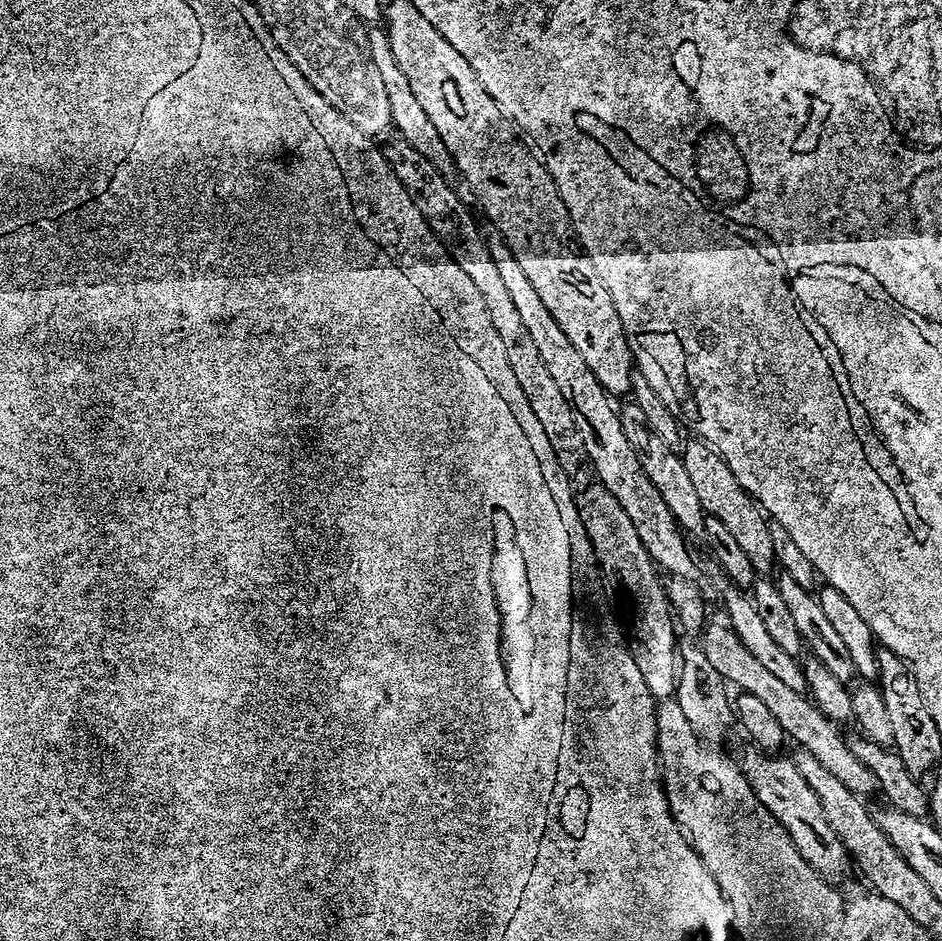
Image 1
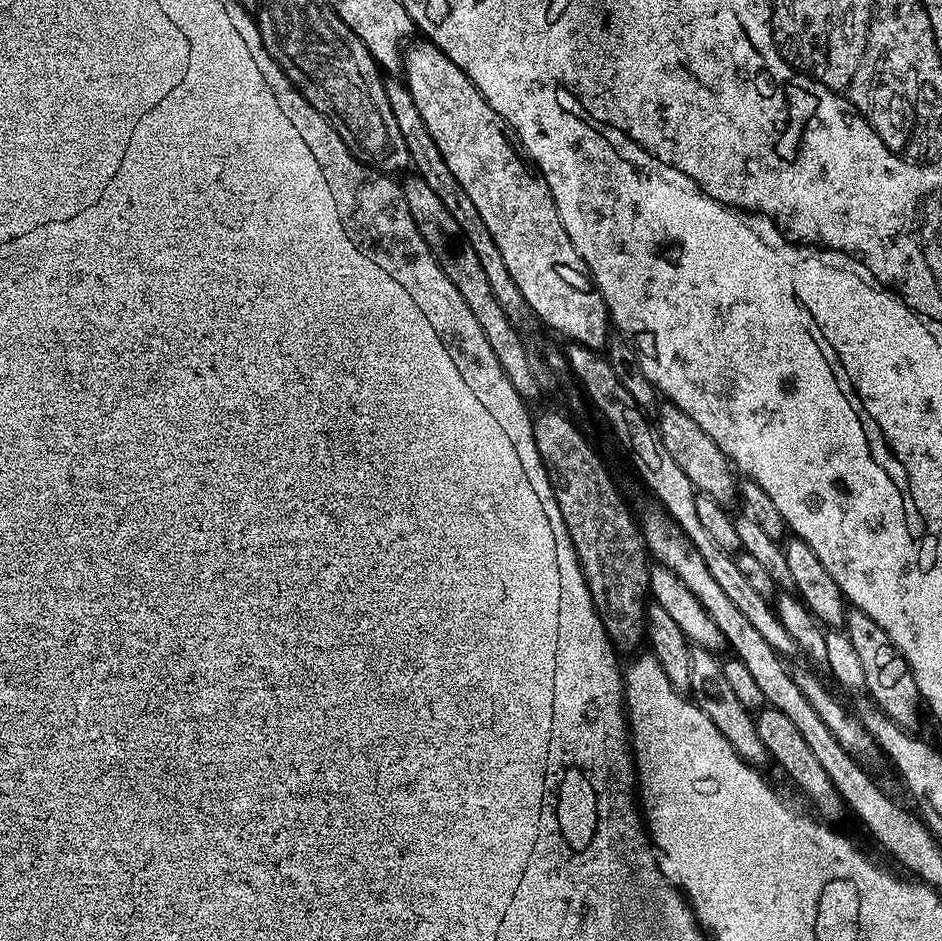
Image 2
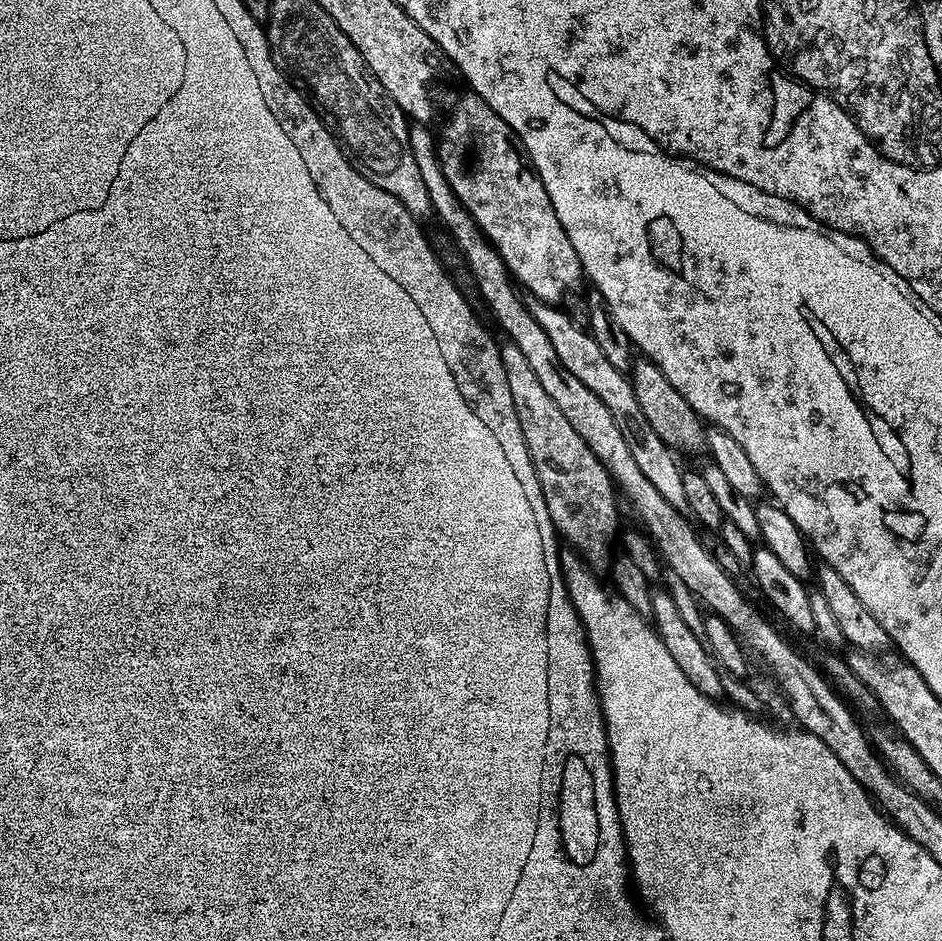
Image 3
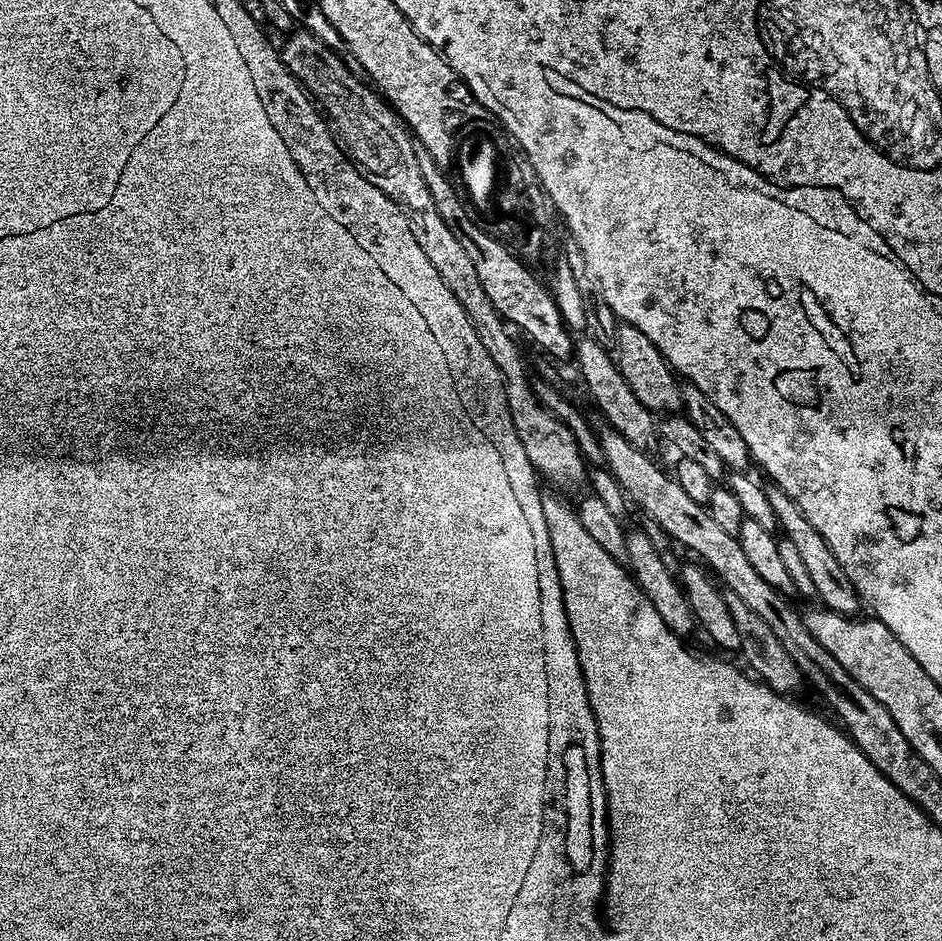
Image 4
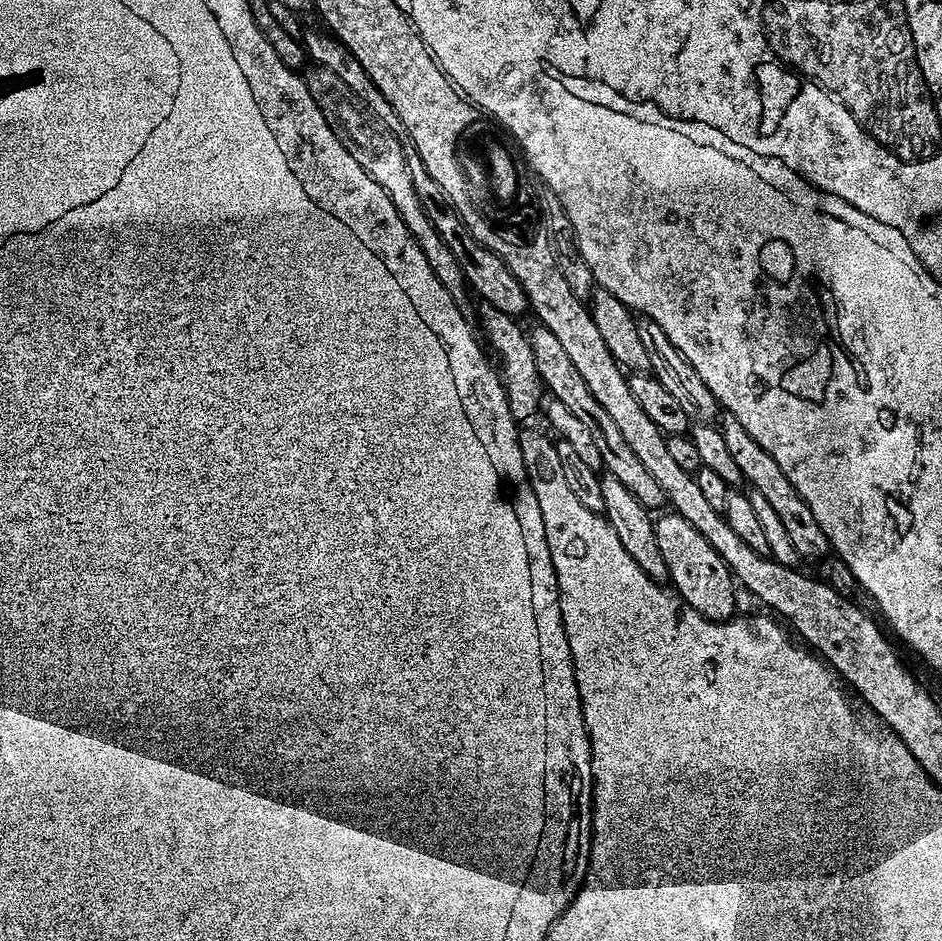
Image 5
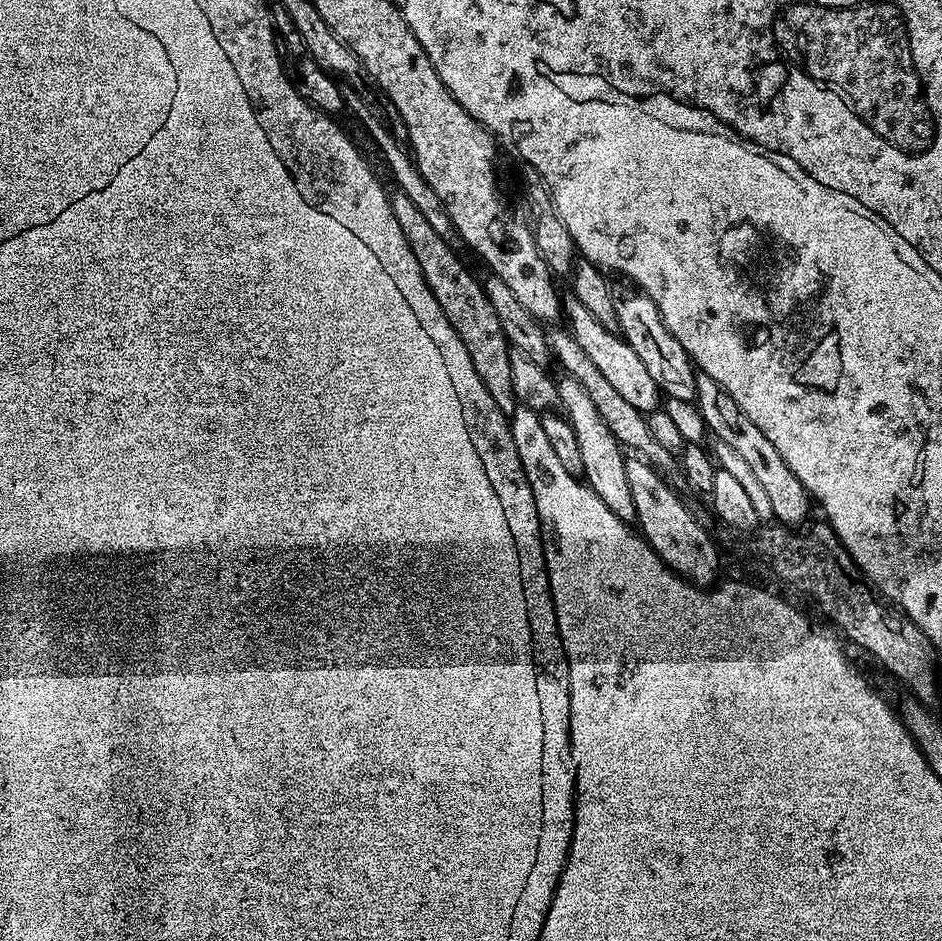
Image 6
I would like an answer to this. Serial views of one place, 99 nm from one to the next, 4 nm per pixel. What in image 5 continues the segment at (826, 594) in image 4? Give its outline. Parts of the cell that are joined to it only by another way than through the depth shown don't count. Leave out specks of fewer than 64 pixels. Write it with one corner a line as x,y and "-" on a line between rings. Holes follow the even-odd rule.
727,414
721,415
718,420
718,429
722,438
725,439
731,457
734,458
735,465
741,470
743,479
748,484
750,482
751,489
761,493
770,502
771,507
778,514
779,521
782,522
783,529
786,530
787,537
793,542
797,554
802,558
829,555
830,545
826,534
822,534
822,526
818,526
818,521
815,520
814,513
810,511
810,506
806,506
802,494
794,490
794,482
790,482
790,478
782,474
782,466
778,466
778,462
774,462
774,458
770,458
770,454
766,454
766,450
762,450
762,446
758,446
758,442
754,442
750,434
746,434
746,426
742,426
738,418

